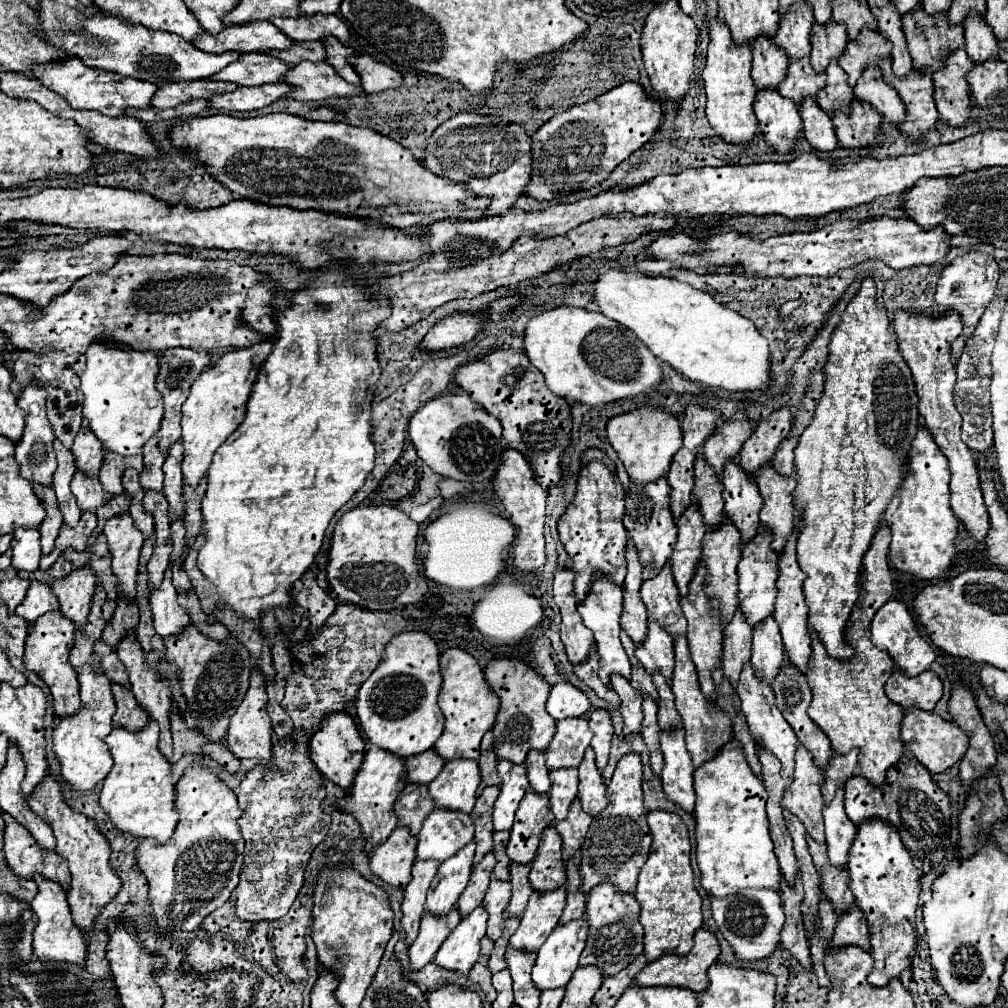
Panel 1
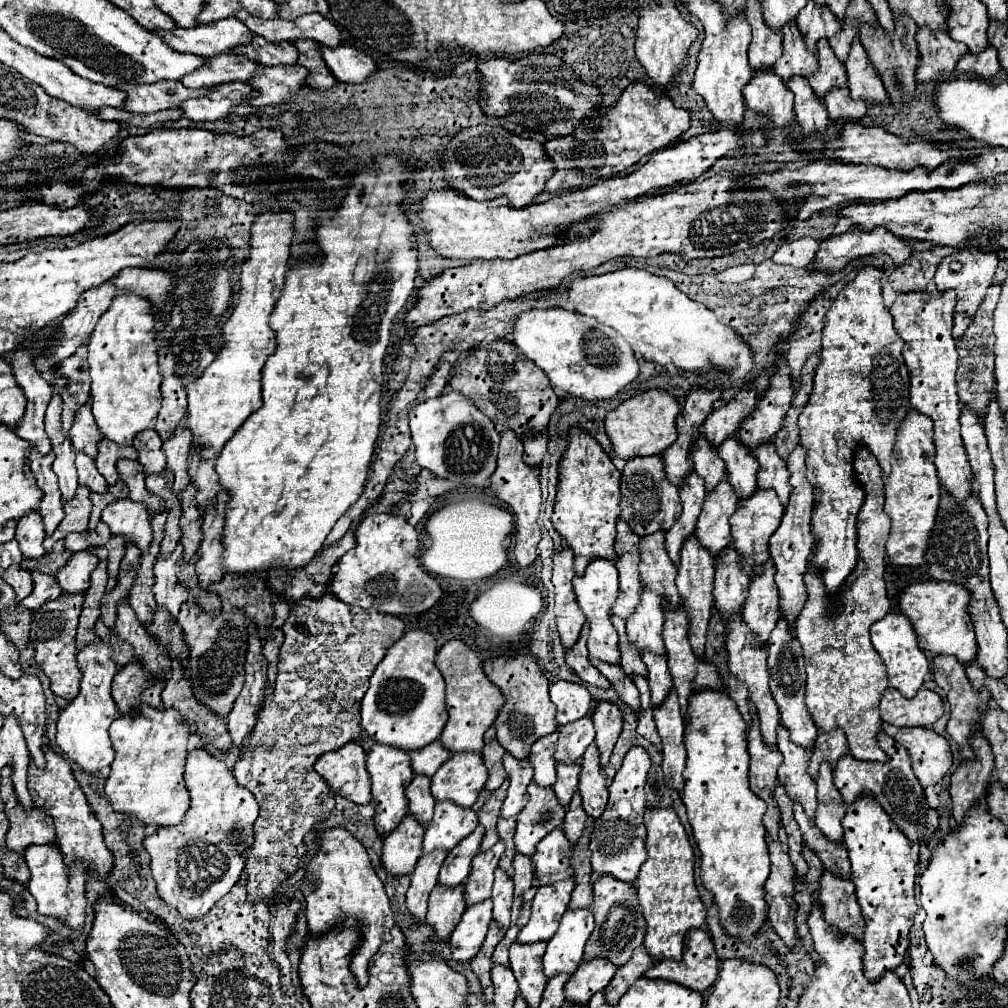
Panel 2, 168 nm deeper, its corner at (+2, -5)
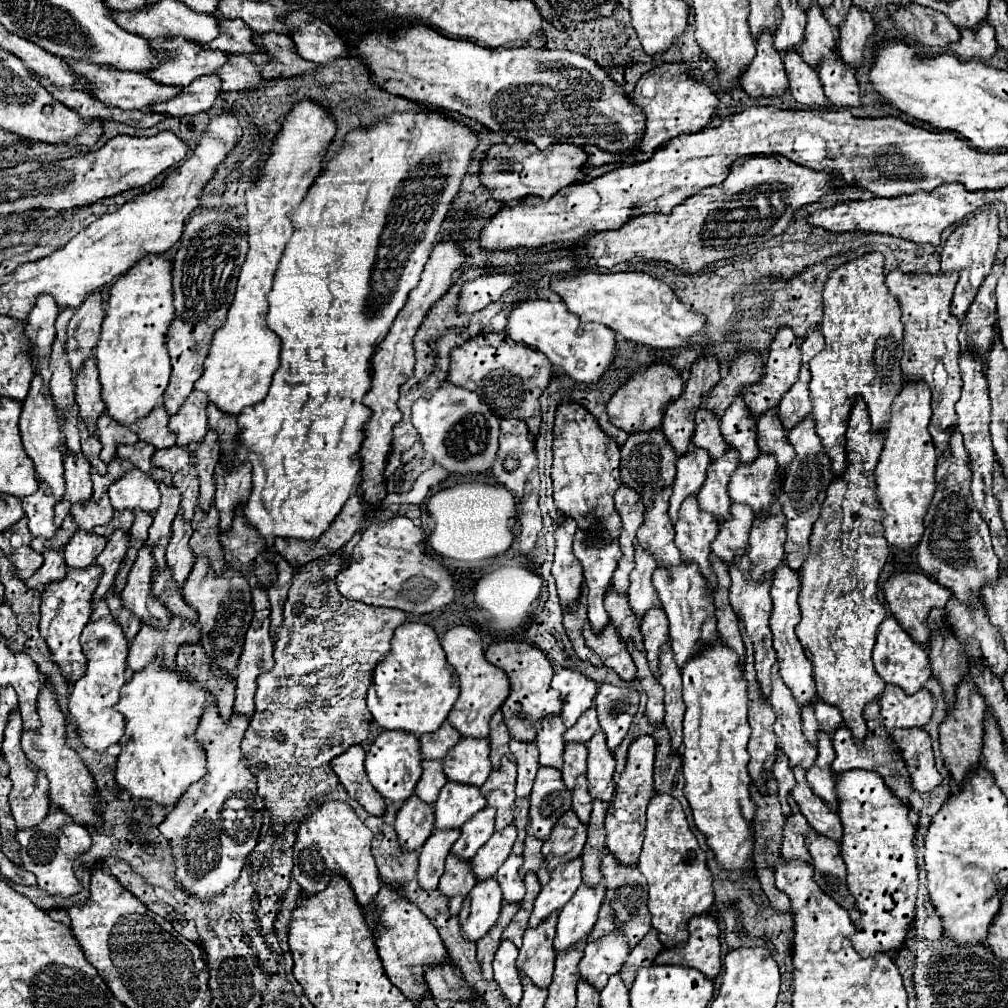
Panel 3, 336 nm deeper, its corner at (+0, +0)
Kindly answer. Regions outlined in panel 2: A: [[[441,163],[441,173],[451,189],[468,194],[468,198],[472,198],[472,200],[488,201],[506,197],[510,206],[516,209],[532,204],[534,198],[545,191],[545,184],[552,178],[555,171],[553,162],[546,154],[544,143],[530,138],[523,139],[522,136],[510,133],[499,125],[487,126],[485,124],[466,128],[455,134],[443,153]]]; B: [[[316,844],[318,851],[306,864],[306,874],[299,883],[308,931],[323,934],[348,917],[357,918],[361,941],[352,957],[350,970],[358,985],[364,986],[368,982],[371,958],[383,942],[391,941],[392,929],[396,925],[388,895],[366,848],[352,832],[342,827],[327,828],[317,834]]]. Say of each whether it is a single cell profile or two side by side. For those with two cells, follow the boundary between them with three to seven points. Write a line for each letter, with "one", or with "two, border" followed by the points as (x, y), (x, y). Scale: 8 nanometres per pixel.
A: one
B: one

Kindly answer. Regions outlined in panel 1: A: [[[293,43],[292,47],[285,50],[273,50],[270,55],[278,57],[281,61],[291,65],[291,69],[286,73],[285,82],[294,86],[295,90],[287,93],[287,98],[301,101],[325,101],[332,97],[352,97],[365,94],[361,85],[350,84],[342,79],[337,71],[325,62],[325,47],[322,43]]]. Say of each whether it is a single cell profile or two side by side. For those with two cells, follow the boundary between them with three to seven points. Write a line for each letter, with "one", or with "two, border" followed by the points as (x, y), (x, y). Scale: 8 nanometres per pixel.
A: two, border (324, 62), (303, 60), (291, 66)

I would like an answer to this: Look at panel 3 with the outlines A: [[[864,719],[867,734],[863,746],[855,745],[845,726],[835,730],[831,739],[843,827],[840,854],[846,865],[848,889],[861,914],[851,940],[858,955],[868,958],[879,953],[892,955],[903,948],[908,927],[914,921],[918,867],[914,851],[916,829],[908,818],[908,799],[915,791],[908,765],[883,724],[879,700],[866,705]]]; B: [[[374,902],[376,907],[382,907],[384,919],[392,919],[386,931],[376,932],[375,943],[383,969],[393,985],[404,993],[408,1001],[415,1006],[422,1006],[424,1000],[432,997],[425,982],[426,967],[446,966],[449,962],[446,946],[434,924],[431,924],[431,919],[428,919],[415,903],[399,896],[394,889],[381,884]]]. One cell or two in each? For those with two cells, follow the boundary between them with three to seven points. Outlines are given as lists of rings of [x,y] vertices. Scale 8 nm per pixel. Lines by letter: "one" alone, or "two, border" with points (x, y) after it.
A: two, border (836, 775), (851, 769), (865, 769), (876, 772), (889, 790), (907, 807)
B: one

